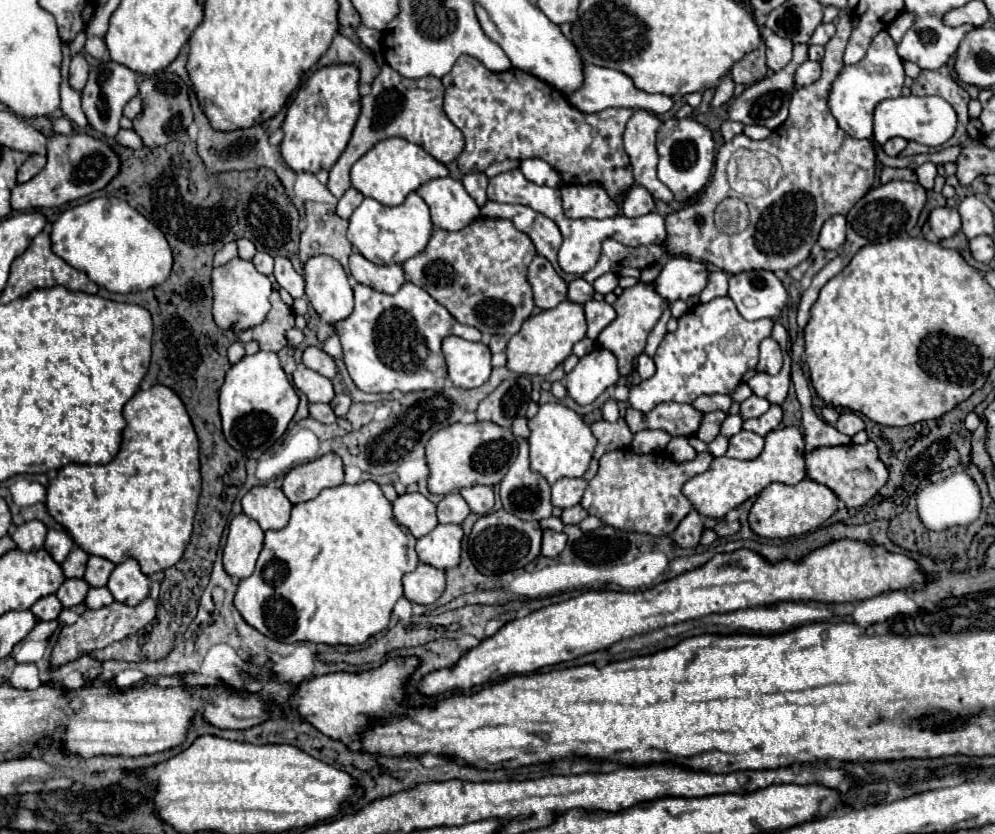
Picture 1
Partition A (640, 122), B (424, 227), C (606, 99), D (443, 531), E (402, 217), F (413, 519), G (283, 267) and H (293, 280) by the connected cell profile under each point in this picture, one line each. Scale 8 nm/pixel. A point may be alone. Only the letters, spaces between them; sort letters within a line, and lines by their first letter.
A
B E
C
D
F
G H

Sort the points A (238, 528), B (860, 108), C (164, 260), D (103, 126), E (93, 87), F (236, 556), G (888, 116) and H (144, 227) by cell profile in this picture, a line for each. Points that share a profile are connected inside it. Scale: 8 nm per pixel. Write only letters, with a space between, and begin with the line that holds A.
A F
B
C H
D E
G

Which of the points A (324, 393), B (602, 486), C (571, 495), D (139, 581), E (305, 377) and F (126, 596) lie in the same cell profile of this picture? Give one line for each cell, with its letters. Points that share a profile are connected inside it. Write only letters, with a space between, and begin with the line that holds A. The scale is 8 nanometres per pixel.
A E
B
C
D F

